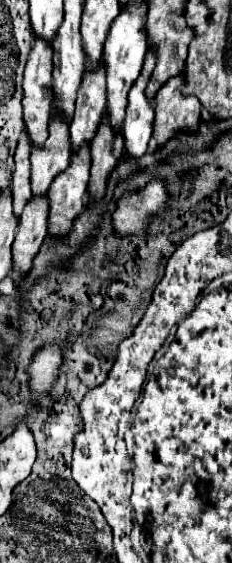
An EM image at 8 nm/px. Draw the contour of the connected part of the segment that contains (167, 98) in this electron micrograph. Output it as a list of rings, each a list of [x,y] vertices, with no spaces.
[[[185,74],[169,78],[155,96],[155,130],[153,138],[157,146],[165,144],[177,130],[195,130],[201,118],[201,106],[197,98],[183,96]]]

